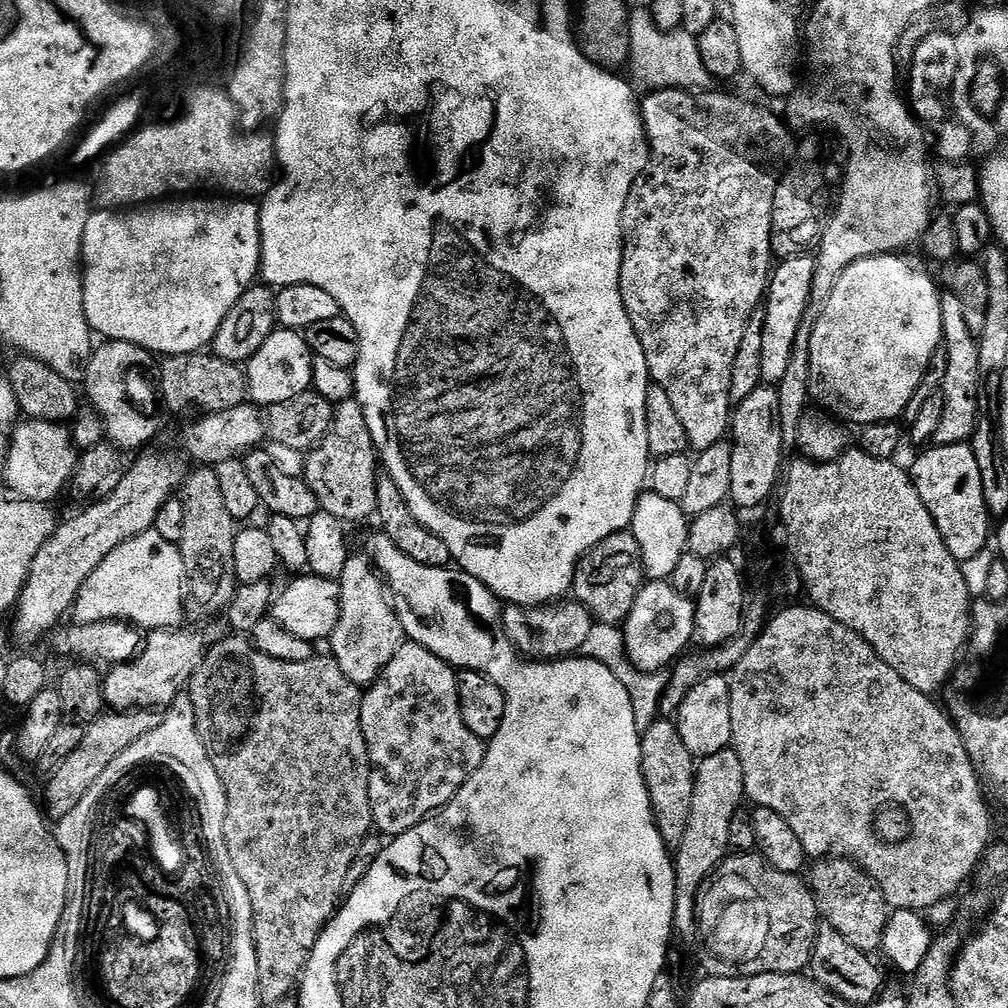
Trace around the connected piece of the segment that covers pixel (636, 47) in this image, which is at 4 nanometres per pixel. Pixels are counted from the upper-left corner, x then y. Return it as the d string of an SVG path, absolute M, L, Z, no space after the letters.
M648 8L635 9L629 15L630 26L630 69L649 89L686 88L689 90L704 90L713 83L710 70L706 70L706 62L702 62L700 41L689 32L677 30L667 32L659 29L652 20Z

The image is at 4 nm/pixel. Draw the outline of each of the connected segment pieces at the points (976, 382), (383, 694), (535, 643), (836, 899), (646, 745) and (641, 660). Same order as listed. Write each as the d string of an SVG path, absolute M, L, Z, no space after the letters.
M948 296L943 305L946 339L942 344L942 352L946 356L946 376L942 387L944 409L939 419L938 428L931 438L933 445L962 444L971 441L980 416L980 380L982 373L978 362L980 341L966 326L966 318L962 315L962 306L958 298Z
M405 642L390 658L390 666L363 693L362 734L366 734L368 757L372 763L370 778L370 810L372 822L388 838L400 836L418 826L429 816L439 813L458 794L458 790L482 766L485 741L470 734L470 726L462 722L458 698L457 669L449 661L438 658L426 646Z
M564 598L551 604L525 606L505 603L502 608L504 632L512 639L517 652L533 662L572 658L586 643L594 623L592 611L575 598Z
M841 856L817 859L811 868L812 895L815 896L816 907L820 909L827 925L838 930L846 938L846 942L850 942L850 946L858 946L858 950L869 954L879 953L890 915L890 909L879 886L854 860L844 860Z
M658 718L649 730L641 733L640 749L643 780L646 782L655 825L662 834L664 844L670 850L675 850L681 846L690 820L690 810L693 809L696 760L682 742L677 723L668 718Z
M648 580L641 588L622 625L630 662L643 672L664 672L689 651L696 625L696 606L691 596L678 594L666 580Z

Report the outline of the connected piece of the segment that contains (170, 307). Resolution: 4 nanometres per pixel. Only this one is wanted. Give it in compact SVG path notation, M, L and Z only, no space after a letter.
M188 198L185 204L168 204L172 202L160 202L155 206L140 206L135 210L96 210L93 211L92 217L86 222L86 234L84 235L84 251L82 253L82 275L84 277L84 309L86 310L86 318L88 325L92 327L93 333L97 337L103 338L105 341L121 340L122 342L130 342L131 344L141 344L143 348L150 354L156 352L160 358L169 356L181 356L182 354L190 354L191 352L203 352L211 345L212 339L218 334L218 326L222 326L222 322L226 318L226 314L230 314L230 310L238 302L238 298L242 298L242 294L246 289L253 287L254 281L257 279L260 270L260 204L253 202L248 198L216 198L220 200L196 200L200 198Z

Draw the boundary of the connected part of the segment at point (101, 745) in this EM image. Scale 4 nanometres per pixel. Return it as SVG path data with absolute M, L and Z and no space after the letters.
M134 708L131 712L105 711L90 726L82 744L57 766L51 776L47 777L45 784L48 785L44 788L44 800L42 796L42 804L47 815L53 821L66 818L66 814L70 814L70 810L74 810L74 806L82 802L86 790L90 790L90 786L94 786L94 782L102 778L102 770L106 770L106 766L110 766L110 762L114 762L114 758L118 758L122 750L138 742L150 731L158 730L164 724L164 718L163 711L151 708Z

